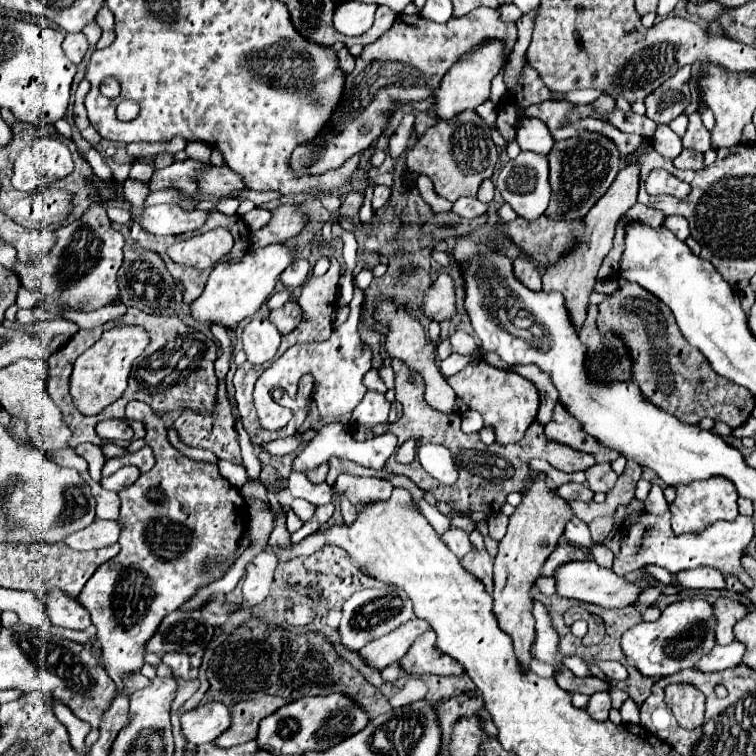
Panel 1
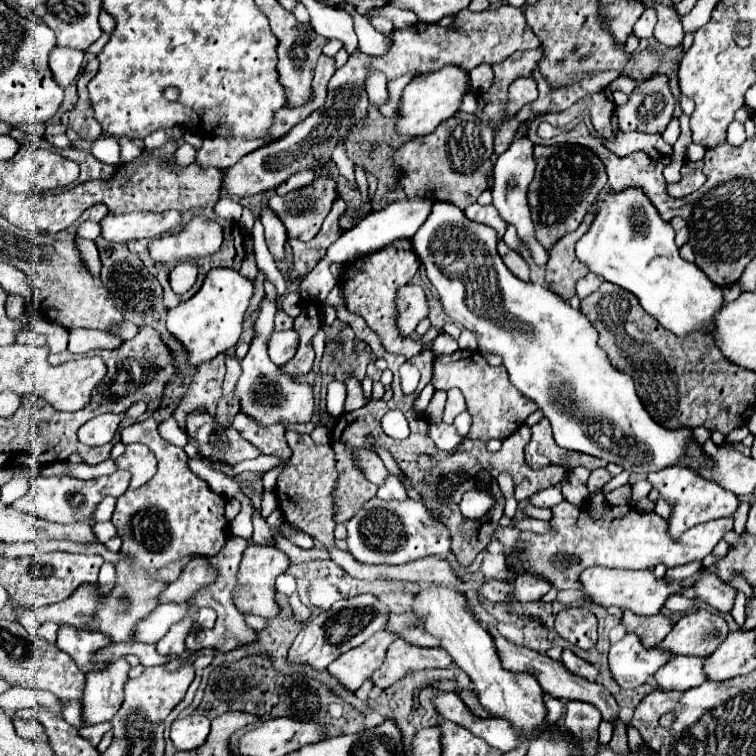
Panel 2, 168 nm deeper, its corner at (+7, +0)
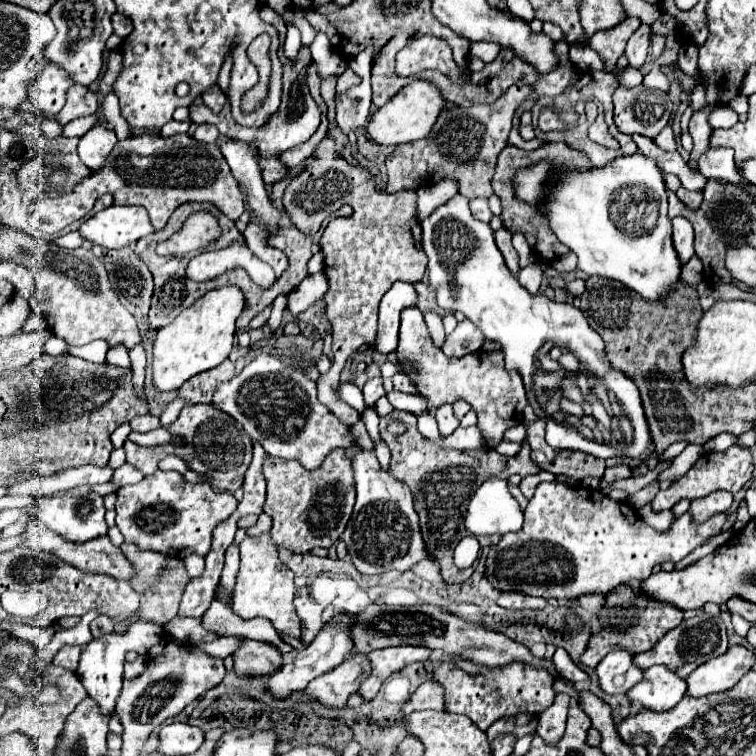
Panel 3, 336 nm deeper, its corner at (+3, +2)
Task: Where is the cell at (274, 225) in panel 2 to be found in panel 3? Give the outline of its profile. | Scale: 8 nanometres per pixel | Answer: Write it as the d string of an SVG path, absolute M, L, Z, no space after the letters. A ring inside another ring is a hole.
M223 139L219 143L219 149L231 167L233 177L245 189L247 203L249 203L253 215L257 219L261 219L265 227L277 227L283 211L273 207L273 203L267 199L265 185L261 179L261 169L259 169L253 147L249 143L237 141L237 139Z

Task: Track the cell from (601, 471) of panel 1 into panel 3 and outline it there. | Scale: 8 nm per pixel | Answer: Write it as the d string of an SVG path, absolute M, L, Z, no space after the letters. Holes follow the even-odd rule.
M615 465L615 467L607 467L605 471L605 481L617 481L617 479L627 479L631 477L631 469L627 465Z

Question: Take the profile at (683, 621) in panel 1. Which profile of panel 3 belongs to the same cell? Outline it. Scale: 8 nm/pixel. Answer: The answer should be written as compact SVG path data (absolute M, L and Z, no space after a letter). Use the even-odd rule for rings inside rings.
M613 651L609 653L597 667L597 677L599 677L599 687L609 693L627 693L633 683L641 681L643 671L633 665L633 655L627 651Z

